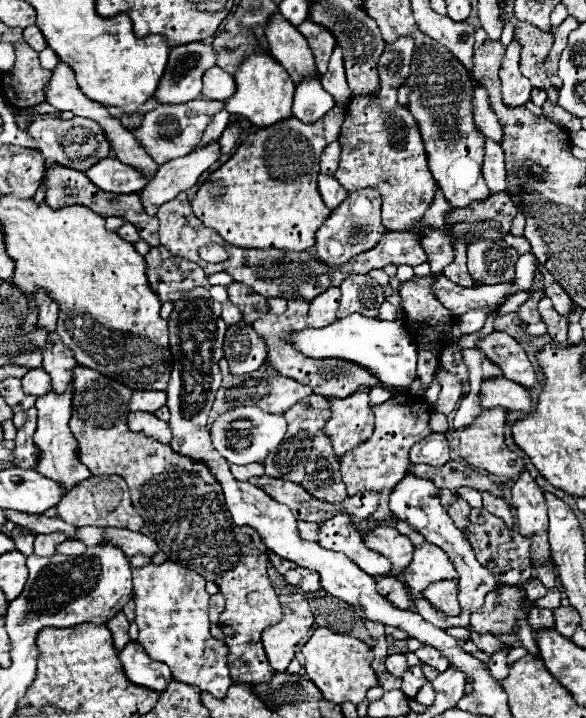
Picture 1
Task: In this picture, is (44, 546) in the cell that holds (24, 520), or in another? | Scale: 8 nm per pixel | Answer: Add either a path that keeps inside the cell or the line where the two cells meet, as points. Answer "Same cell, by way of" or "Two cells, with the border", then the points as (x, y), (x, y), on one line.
Two cells, with the border (36, 535), (46, 535), (51, 534), (52, 532), (63, 532), (64, 534), (66, 534), (66, 536), (69, 536), (69, 539)

